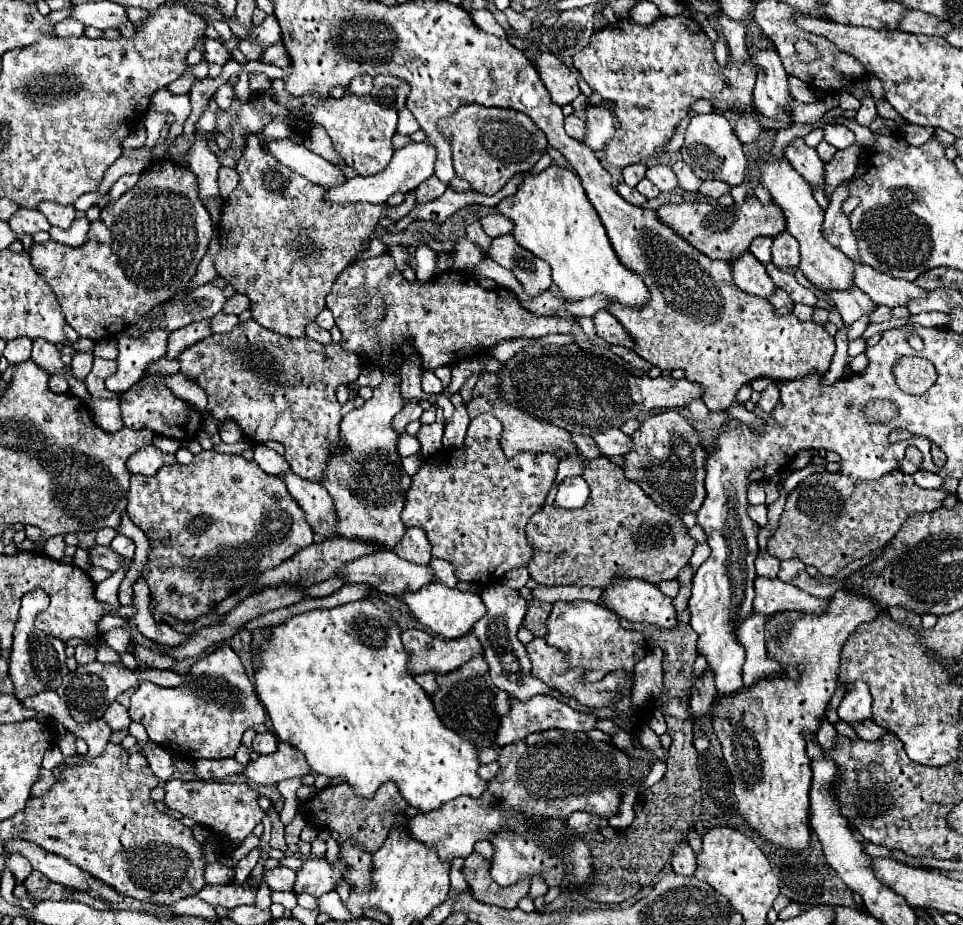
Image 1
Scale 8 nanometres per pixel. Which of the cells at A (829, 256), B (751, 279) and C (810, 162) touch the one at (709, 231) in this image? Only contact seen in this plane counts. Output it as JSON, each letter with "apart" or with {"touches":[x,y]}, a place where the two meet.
{"A":{"touches":[781,212]},"B":{"touches":[740,256]},"C":"apart"}

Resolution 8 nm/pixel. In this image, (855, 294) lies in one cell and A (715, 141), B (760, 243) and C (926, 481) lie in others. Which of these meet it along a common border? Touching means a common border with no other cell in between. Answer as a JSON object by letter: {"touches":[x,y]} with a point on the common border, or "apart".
{"A":"apart","B":"apart","C":"apart"}

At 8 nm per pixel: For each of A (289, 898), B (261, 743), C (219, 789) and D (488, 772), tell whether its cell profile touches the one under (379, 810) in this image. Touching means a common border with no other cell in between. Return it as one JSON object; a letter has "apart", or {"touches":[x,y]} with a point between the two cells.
{"A":"apart","B":"apart","C":"apart","D":"apart"}

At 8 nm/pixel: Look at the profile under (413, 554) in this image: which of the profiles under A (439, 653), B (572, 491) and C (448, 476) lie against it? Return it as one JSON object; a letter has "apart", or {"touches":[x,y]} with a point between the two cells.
{"A":"apart","B":"apart","C":{"touches":[426,536]}}

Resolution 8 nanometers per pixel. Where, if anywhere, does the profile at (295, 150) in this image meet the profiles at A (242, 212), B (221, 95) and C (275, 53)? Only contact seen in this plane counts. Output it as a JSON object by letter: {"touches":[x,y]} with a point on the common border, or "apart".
{"A":{"touches":[290,168]},"B":"apart","C":"apart"}

